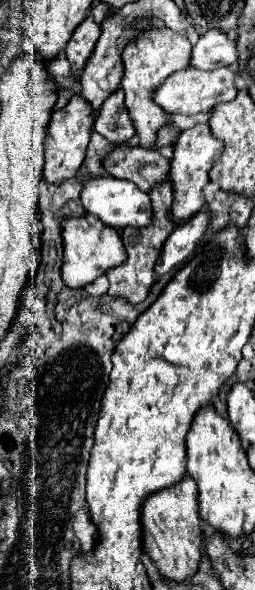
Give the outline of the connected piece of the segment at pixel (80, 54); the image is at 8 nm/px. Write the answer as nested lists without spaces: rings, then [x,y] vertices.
[[[87,18],[87,20],[83,20],[83,24],[77,26],[77,30],[73,32],[73,36],[65,48],[65,54],[67,54],[67,60],[71,62],[73,72],[83,70],[99,36],[101,36],[101,28],[97,22],[93,22],[93,18]]]

